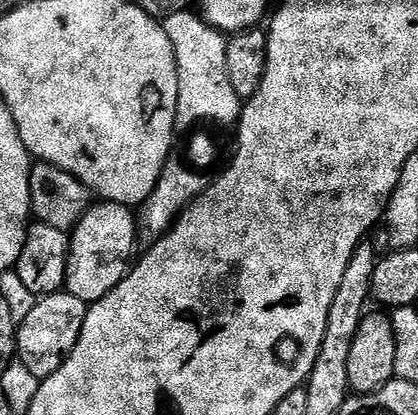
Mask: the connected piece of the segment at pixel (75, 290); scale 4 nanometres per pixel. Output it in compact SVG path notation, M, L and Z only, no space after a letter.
M102 199L91 204L69 233L71 250L67 256L66 292L88 303L105 299L127 277L133 264L135 233L137 217L132 206Z

